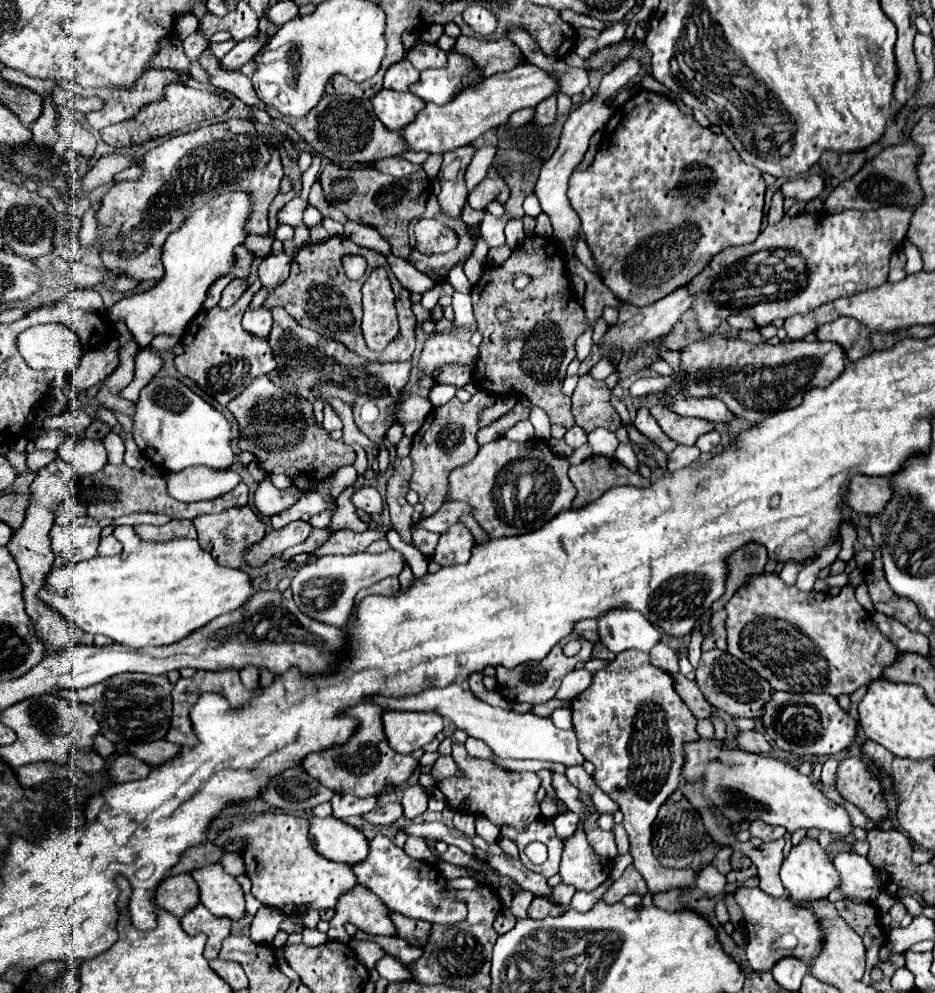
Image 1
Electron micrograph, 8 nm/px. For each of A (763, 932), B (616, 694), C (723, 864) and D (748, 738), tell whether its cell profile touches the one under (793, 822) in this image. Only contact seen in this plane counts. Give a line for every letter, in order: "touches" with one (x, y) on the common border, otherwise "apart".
A: apart
B: touches (684, 757)
C: apart
D: touches (753, 752)

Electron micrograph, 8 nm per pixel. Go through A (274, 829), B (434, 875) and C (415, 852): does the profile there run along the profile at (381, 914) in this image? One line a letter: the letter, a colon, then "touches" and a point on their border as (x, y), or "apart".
A: touches (343, 895)
B: touches (376, 895)
C: apart

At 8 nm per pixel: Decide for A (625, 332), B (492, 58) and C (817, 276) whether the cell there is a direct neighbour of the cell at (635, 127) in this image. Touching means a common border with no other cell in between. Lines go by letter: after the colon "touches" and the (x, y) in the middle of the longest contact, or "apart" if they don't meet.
A: touches (656, 301)
B: apart
C: touches (721, 251)

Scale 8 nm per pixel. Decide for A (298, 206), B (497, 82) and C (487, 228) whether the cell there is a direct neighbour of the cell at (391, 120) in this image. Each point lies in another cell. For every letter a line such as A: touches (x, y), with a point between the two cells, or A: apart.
A: apart
B: touches (414, 119)
C: apart

